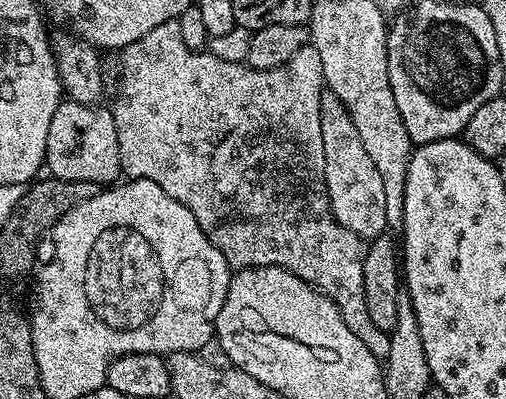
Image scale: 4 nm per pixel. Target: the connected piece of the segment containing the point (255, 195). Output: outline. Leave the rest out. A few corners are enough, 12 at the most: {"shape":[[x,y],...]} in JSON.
{"shape":[[121,49],[122,176],[231,269],[280,266],[379,362],[367,241],[330,213],[324,65]]}

